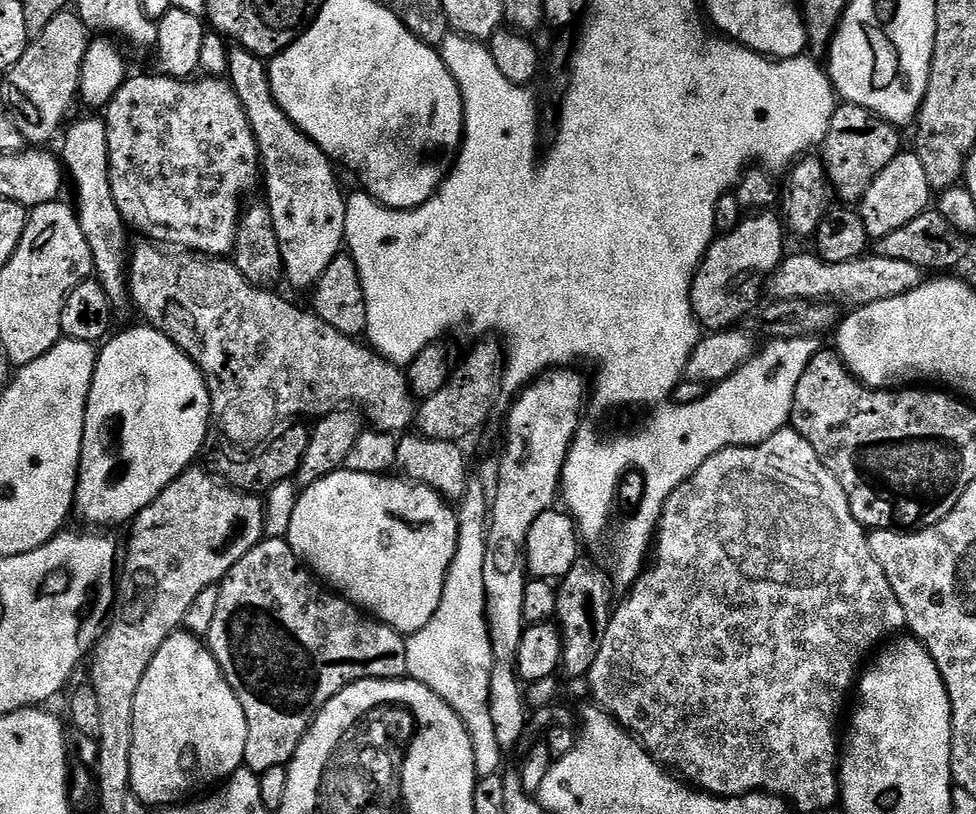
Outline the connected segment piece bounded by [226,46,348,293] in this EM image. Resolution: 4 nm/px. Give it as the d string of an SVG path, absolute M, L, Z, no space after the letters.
M236 46L228 56L228 73L226 79L238 94L246 110L246 118L254 130L256 140L260 143L262 157L262 190L268 194L266 203L274 218L274 234L278 234L278 246L282 250L284 275L287 283L292 283L298 291L307 293L315 288L316 283L326 274L326 266L341 255L344 235L346 234L346 192L340 189L336 181L337 169L332 157L327 156L318 145L306 135L297 124L278 106L274 90L268 81L268 70L265 61L259 56L250 54L245 48Z

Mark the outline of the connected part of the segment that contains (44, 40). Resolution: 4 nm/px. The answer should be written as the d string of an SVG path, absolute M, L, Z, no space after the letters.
M72 10L62 11L58 14L58 18L51 20L50 26L46 26L46 30L42 30L40 36L35 37L29 43L26 54L22 56L21 61L6 74L3 79L5 82L2 100L7 104L8 111L12 114L25 141L32 143L33 140L36 143L33 145L40 146L43 145L40 144L43 140L48 140L56 131L58 131L57 133L61 131L65 123L64 118L79 95L82 62L86 58L89 43L90 29L82 22L80 15Z

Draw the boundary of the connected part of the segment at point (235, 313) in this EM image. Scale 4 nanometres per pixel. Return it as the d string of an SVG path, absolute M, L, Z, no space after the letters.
M144 242L136 253L131 253L128 290L131 303L136 303L137 310L148 319L145 321L165 332L170 342L198 366L210 394L215 427L217 424L225 438L236 444L271 441L304 418L300 416L321 418L345 406L358 406L377 432L402 434L415 423L418 404L401 365L384 359L367 343L334 330L330 322L322 322L315 312L303 312L286 297L279 296L279 291L254 286L242 278L231 259L165 250L155 243Z

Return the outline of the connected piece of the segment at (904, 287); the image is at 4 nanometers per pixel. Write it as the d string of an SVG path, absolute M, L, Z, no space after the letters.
M800 252L797 256L785 255L784 261L779 264L770 277L770 292L777 300L831 300L843 302L848 306L873 304L882 302L886 298L898 298L910 290L914 290L925 279L925 269L911 265L910 262L901 262L896 258L886 258L875 254L865 254L850 262L834 262L827 264L821 256Z

